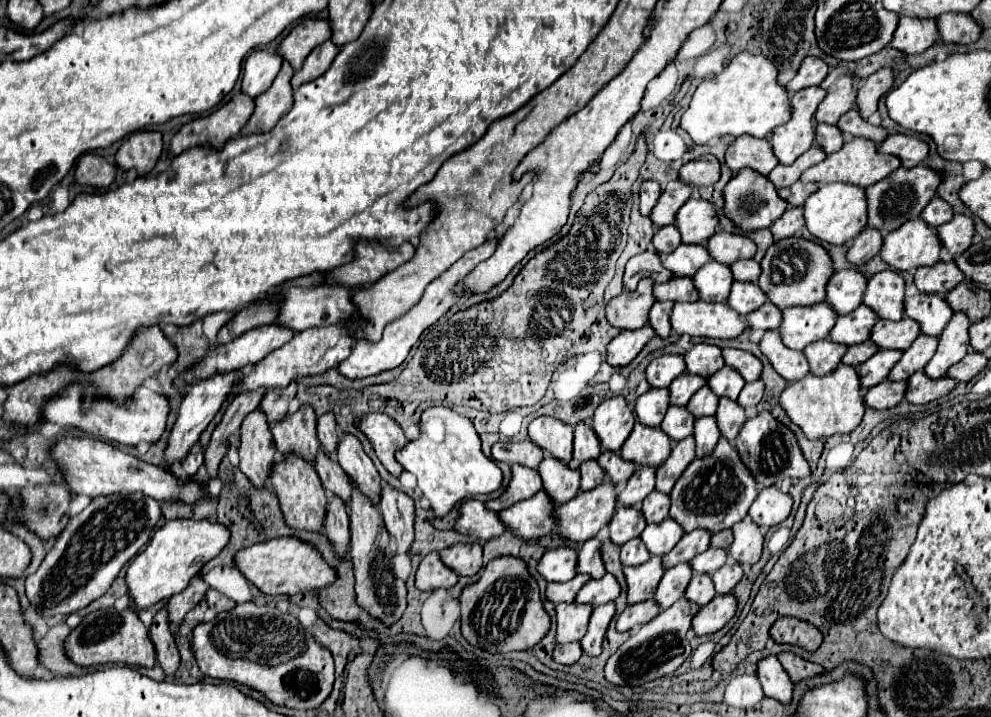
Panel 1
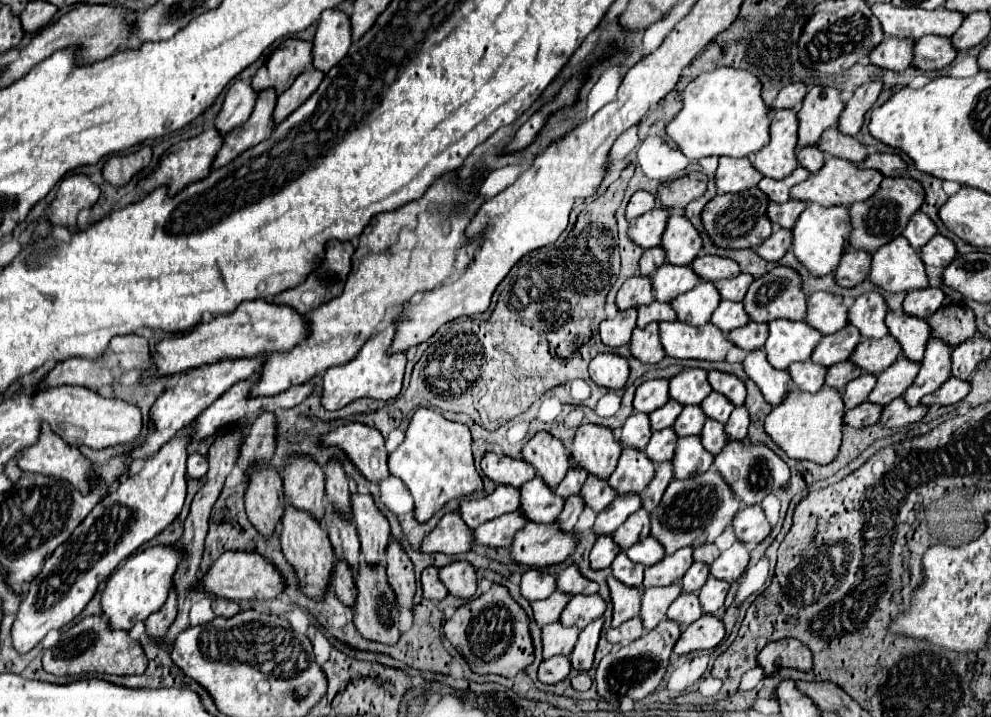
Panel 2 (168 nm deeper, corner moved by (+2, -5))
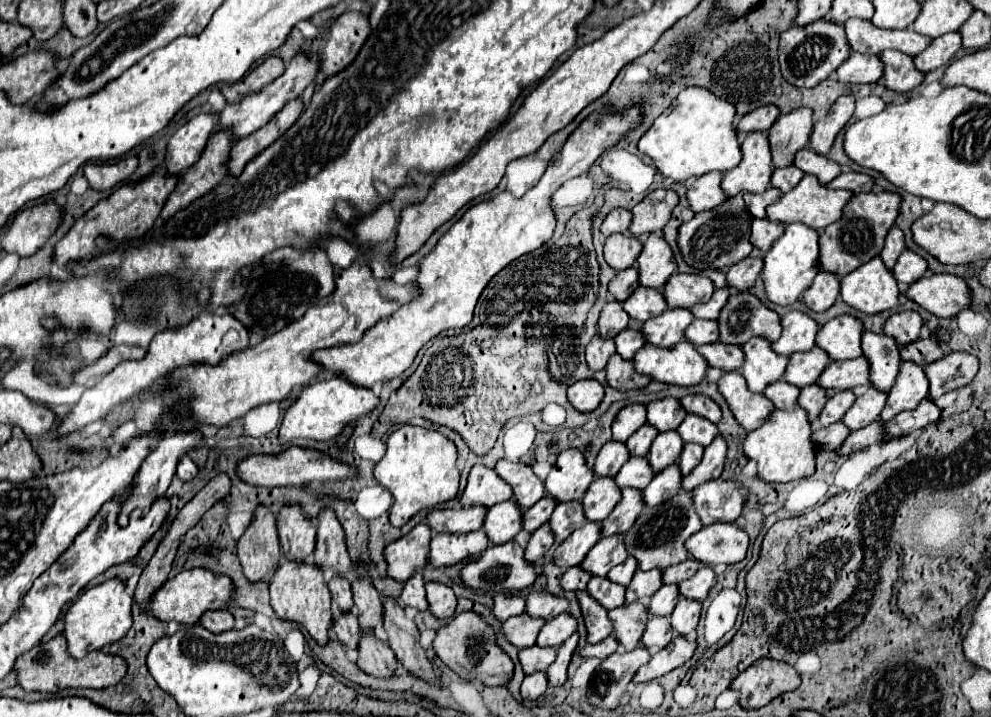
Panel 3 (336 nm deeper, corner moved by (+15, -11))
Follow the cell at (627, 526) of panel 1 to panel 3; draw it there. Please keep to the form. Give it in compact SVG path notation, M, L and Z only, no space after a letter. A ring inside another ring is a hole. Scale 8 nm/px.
M569 567L561 577L563 591L583 591L591 577L581 567Z

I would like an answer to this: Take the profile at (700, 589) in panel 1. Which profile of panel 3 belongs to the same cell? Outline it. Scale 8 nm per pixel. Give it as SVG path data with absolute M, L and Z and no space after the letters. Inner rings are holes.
M651 617L647 621L647 629L645 629L643 637L641 637L641 645L645 649L659 651L659 649L663 649L663 647L667 647L671 643L673 635L675 633L673 633L671 623L669 623L667 617Z

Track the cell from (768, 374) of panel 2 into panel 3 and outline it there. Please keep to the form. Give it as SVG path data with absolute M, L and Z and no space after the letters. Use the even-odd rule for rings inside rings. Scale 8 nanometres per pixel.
M739 371L725 373L717 381L717 389L727 401L735 421L745 431L761 427L761 423L765 423L765 419L769 419L769 413L775 409L773 403L769 403L769 399L765 399L761 393L751 393L747 389L745 379L739 375Z

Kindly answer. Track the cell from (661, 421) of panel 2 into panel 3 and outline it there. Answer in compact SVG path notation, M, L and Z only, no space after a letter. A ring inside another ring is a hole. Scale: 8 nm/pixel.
M643 425L641 429L637 429L625 443L629 447L629 455L631 457L645 457L649 453L649 447L655 437L657 437L657 429L653 429L651 425Z

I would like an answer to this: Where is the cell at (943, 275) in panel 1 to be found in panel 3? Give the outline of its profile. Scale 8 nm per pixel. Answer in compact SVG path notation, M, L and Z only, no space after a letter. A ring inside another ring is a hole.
M903 311L903 313L895 313L887 319L883 333L893 337L897 347L903 347L905 343L913 343L913 339L919 339L919 331L921 331L921 317L915 311Z

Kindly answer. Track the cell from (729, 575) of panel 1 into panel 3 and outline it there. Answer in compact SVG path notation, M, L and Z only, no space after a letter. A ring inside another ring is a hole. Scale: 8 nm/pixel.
M679 599L679 603L675 605L675 609L671 613L671 627L679 635L685 637L685 635L695 631L697 621L699 621L699 613L701 613L701 603L699 601Z

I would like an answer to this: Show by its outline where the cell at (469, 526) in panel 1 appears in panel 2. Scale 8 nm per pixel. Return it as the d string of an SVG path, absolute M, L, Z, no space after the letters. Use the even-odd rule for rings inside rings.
M448 513L440 519L436 529L422 541L420 551L424 553L466 553L474 547L474 531L458 517Z

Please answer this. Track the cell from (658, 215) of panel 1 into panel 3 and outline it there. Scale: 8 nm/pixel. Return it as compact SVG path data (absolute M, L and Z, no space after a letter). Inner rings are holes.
M617 233L607 237L603 255L609 267L613 267L615 271L623 271L635 265L641 247L643 245L639 243L639 239L635 239L631 233Z

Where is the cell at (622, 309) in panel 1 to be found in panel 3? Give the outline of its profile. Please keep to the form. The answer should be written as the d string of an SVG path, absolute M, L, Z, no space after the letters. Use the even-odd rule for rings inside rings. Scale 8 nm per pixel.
M597 335L597 337L587 345L585 353L587 353L587 365L589 365L589 369L601 371L601 369L605 369L609 357L615 353L615 343L613 343L613 339L601 339L601 337Z

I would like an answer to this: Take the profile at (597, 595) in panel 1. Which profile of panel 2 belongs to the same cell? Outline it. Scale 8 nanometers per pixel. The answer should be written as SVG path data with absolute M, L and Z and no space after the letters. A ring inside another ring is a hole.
M594 593L590 597L572 597L566 609L562 611L562 625L578 625L584 629L592 619L602 617L606 611L606 601Z

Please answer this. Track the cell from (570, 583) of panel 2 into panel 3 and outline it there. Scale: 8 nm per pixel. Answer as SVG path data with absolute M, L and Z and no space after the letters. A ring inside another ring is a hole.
M531 593L525 599L525 613L529 617L541 617L541 619L551 619L561 615L567 609L567 599L553 597L549 593Z

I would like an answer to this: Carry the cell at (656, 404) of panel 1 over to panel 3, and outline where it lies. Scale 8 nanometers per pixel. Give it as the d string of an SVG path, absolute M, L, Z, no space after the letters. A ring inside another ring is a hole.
M609 441L599 451L593 465L593 473L597 477L615 477L617 471L623 467L623 463L627 463L627 459L629 459L629 453L627 453L625 443Z

